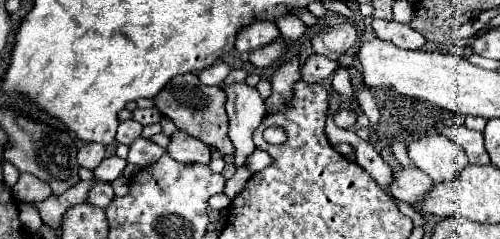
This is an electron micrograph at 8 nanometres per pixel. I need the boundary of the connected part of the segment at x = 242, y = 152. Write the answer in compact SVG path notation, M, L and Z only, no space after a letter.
M230 84L224 88L226 92L226 114L230 118L230 140L236 148L236 166L244 164L244 160L256 150L252 142L252 132L260 126L262 118L266 116L264 100L260 98L254 86Z

